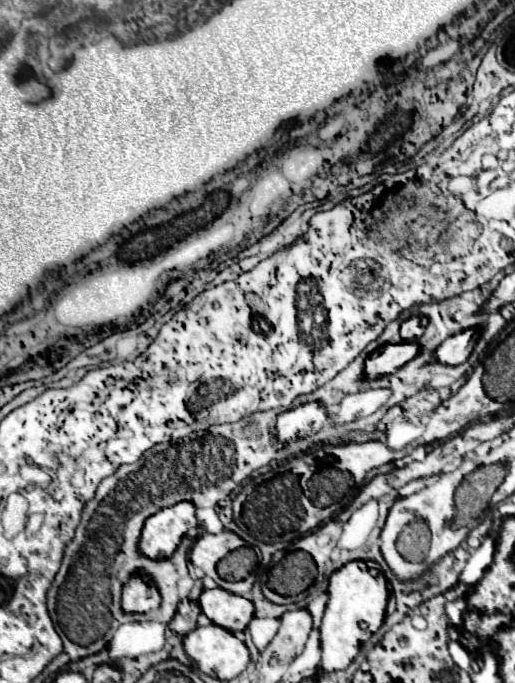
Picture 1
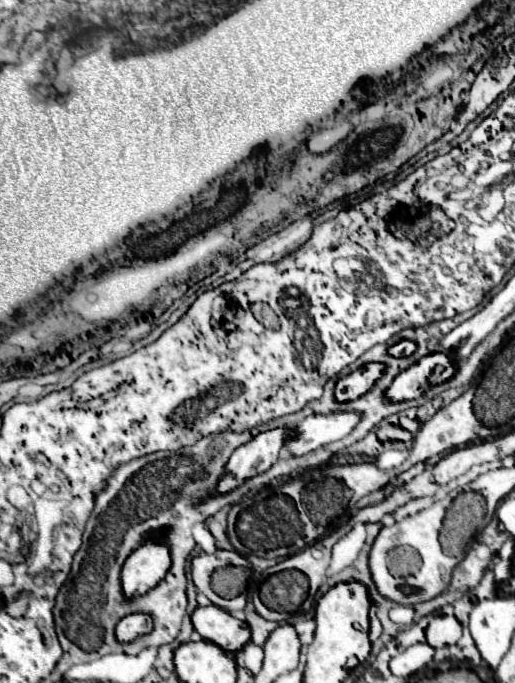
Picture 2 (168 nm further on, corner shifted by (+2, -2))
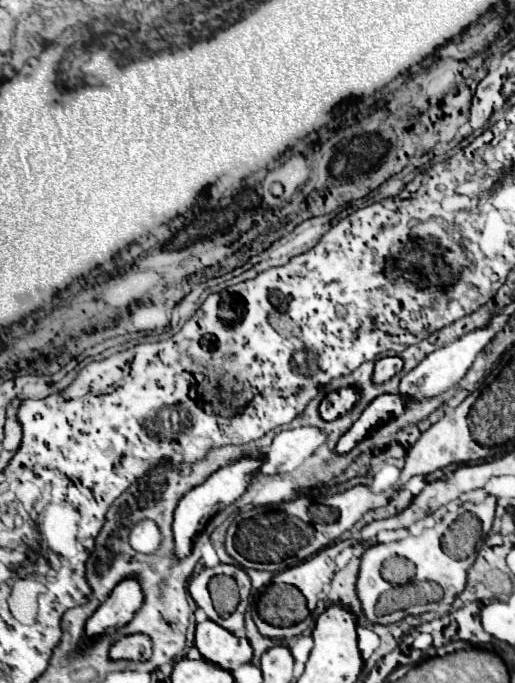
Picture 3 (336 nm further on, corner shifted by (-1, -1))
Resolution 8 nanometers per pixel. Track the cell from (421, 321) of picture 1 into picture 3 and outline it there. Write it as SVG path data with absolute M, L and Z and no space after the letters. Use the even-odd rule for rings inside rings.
M384 356L376 362L376 368L374 368L374 382L386 382L390 380L394 374L402 372L402 366L404 366L404 360L400 356Z

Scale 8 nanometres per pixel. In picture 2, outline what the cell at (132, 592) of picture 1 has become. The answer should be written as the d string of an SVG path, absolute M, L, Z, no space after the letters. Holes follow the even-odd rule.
M133 613L129 617L123 617L117 623L115 637L119 643L131 643L141 635L147 635L153 631L153 621L147 613Z

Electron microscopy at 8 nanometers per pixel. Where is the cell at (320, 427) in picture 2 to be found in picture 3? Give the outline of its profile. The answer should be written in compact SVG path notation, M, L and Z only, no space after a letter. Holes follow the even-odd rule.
M298 426L280 432L266 454L266 462L260 466L260 474L296 470L318 446L326 442L326 438L328 436L324 436L316 426Z

